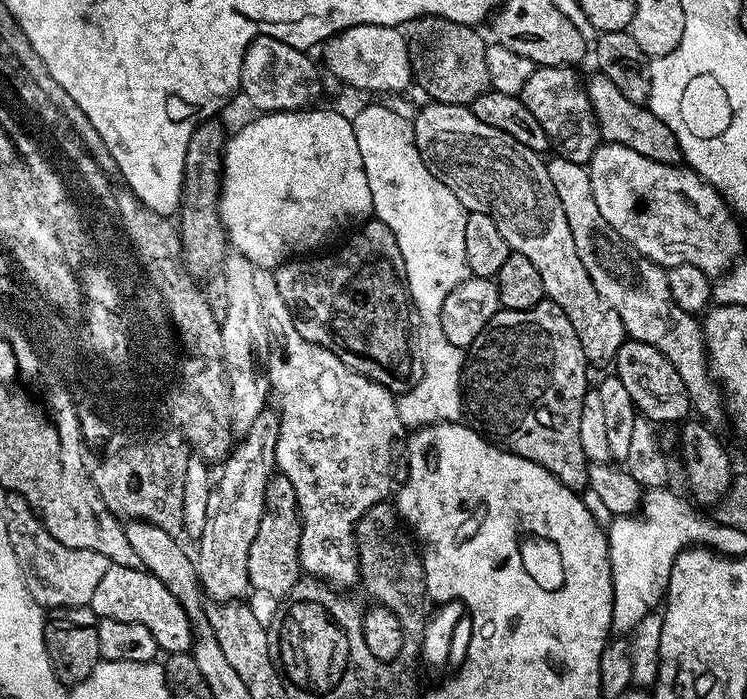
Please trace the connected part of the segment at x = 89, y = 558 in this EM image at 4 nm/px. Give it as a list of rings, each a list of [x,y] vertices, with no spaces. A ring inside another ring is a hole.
[[[8,492],[8,533],[10,546],[14,546],[14,554],[20,563],[26,586],[41,608],[51,610],[91,605],[94,589],[110,566],[108,560],[102,558],[102,554],[94,550],[62,546],[62,542],[58,542],[58,538],[48,532],[26,498],[13,492]]]

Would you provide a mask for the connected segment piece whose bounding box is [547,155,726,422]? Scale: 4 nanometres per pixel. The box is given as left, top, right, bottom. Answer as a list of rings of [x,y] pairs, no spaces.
[[[558,155],[551,159],[547,161],[550,182],[554,182],[554,194],[558,194],[558,202],[562,202],[570,235],[574,237],[574,250],[578,250],[578,258],[582,258],[582,266],[586,266],[594,290],[598,290],[598,294],[618,310],[624,331],[631,339],[650,342],[654,350],[662,350],[662,354],[670,358],[686,386],[688,397],[692,399],[695,415],[701,421],[725,419],[726,397],[708,367],[701,321],[693,313],[683,312],[678,302],[674,302],[667,271],[650,258],[638,254],[638,250],[634,250],[634,246],[625,242],[622,234],[602,218],[598,205],[594,203],[594,190],[590,190],[587,167]]]

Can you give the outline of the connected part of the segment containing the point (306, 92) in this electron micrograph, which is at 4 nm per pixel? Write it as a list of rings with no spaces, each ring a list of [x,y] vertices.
[[[257,36],[255,40],[250,42],[250,46],[244,55],[239,91],[242,93],[242,96],[244,92],[245,98],[254,107],[260,108],[256,110],[259,110],[261,113],[294,112],[307,109],[315,101],[312,99],[320,92],[321,69],[318,67],[318,64],[318,69],[316,69],[316,64],[311,60],[312,58],[307,52],[299,52],[298,50],[294,50],[294,46],[286,46],[286,42],[282,42],[278,38]]]

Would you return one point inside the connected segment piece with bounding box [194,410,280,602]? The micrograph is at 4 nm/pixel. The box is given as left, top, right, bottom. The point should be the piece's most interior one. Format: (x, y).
(234, 512)

